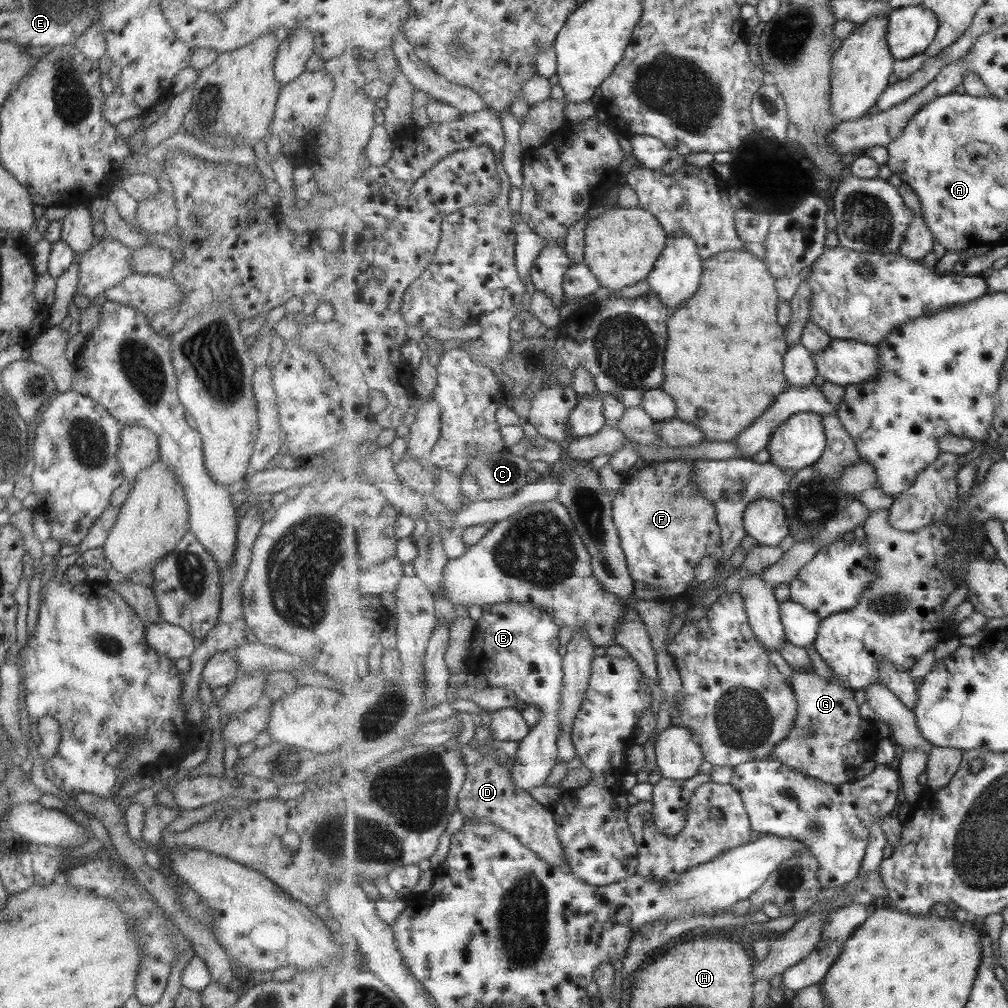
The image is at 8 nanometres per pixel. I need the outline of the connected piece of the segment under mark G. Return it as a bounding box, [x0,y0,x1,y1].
[772,668,880,784]

